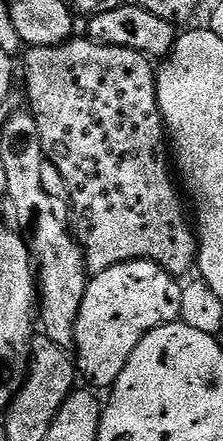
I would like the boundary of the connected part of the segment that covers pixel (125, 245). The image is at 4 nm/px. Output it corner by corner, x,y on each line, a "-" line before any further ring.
70,38
65,43
55,46
29,48
24,53
24,56
27,53
25,56
25,88
29,94
29,100
27,96
28,111
32,112
35,122
39,126
39,134
43,138
43,154
46,160
53,163
55,170
59,170
59,174
63,174
63,182
67,182
67,200
73,203
73,212
77,215
75,235
78,244
85,252
85,264
89,267
90,273
96,274
103,270
111,270
111,266
119,266
123,262
154,260
172,276
184,277
184,272
194,271
197,262
197,233
190,217
189,220
185,217
187,204
179,191
179,184
175,179
174,169
171,167
171,156
167,151
165,122
161,119
157,101
157,72
154,61
142,52
136,52
123,46
111,46
88,38
77,39

